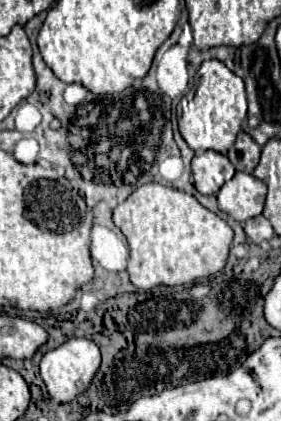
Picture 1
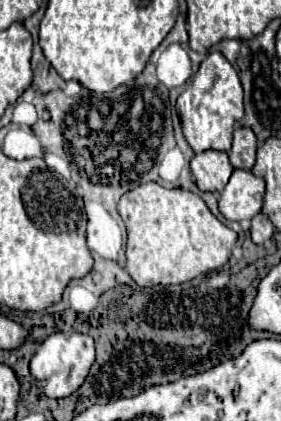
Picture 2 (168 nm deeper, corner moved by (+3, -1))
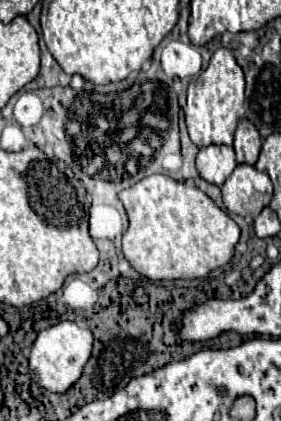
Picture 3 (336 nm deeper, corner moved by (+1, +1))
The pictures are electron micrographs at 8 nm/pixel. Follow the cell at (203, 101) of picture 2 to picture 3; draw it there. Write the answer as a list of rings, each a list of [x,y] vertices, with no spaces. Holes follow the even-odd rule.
[[[220,47],[212,55],[208,67],[198,77],[190,79],[188,103],[184,113],[192,143],[196,143],[198,147],[232,145],[238,115],[244,115],[244,73],[230,49]]]

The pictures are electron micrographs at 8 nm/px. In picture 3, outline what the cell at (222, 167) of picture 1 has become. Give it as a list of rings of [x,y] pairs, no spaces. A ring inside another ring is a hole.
[[[228,145],[202,147],[196,157],[196,167],[202,179],[214,185],[222,185],[230,177],[230,173],[236,169],[234,147],[228,147]]]

